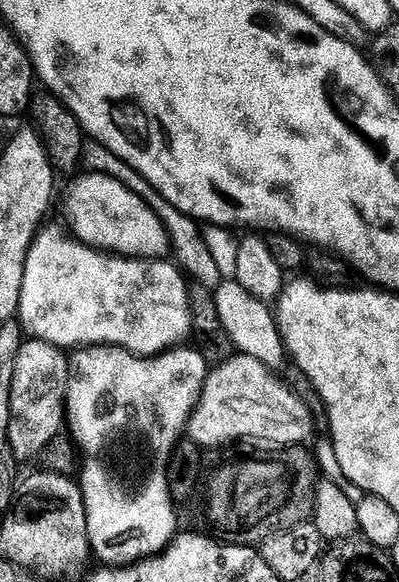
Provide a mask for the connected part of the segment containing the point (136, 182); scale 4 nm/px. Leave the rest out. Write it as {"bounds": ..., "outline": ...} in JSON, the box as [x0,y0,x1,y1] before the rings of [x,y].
{"bounds":[85,140,225,293],"outline":[[[92,140],[88,145],[90,147],[85,151],[86,170],[94,174],[109,175],[113,179],[119,180],[121,184],[127,185],[137,196],[143,197],[148,205],[150,205],[152,211],[156,213],[156,216],[163,221],[163,225],[168,231],[171,253],[174,260],[178,263],[178,266],[191,279],[193,277],[199,282],[203,288],[213,291],[213,293],[220,292],[224,287],[225,280],[219,268],[216,266],[215,261],[212,260],[211,251],[207,247],[204,232],[200,224],[190,218],[189,215],[183,214],[181,210],[175,209],[137,170],[131,169],[125,161],[111,153],[102,143],[97,140]]]}

